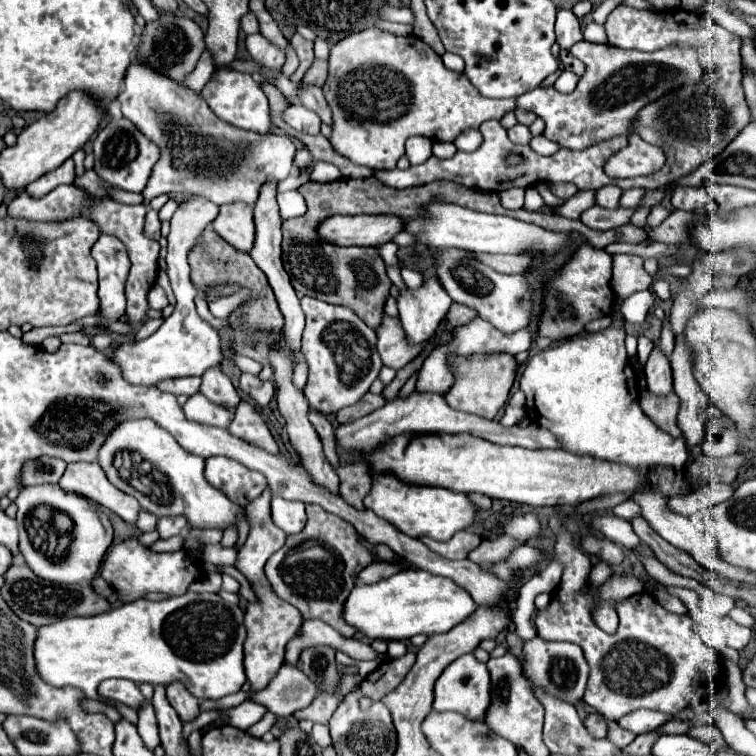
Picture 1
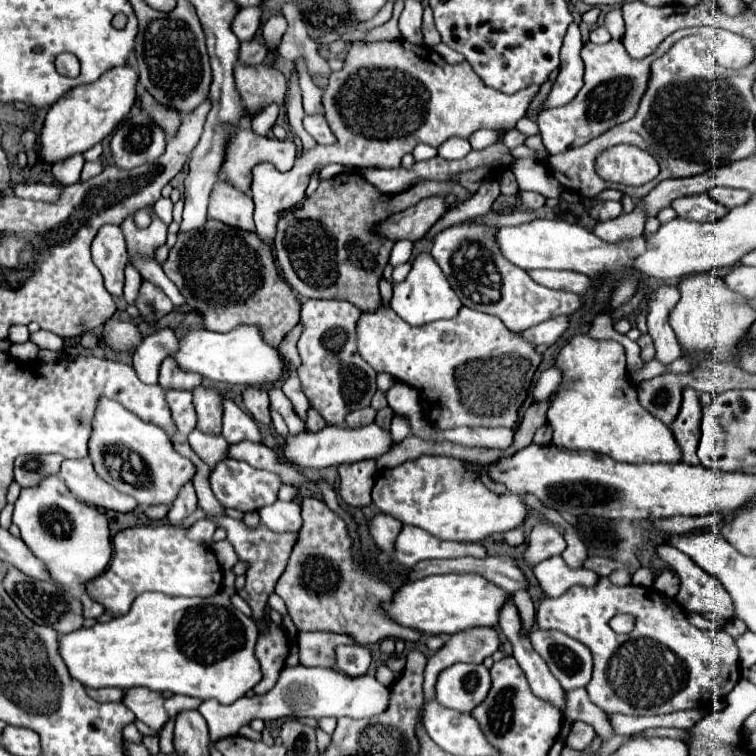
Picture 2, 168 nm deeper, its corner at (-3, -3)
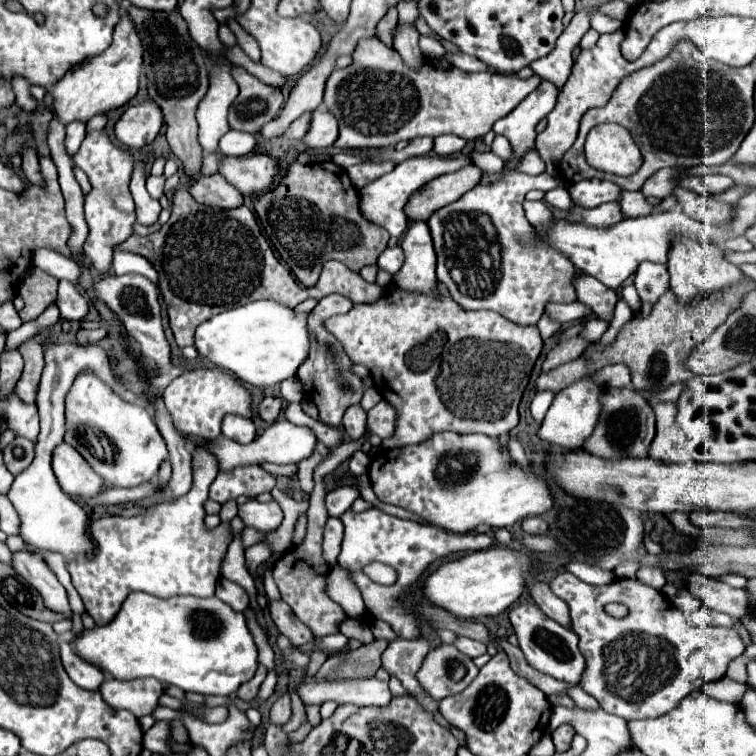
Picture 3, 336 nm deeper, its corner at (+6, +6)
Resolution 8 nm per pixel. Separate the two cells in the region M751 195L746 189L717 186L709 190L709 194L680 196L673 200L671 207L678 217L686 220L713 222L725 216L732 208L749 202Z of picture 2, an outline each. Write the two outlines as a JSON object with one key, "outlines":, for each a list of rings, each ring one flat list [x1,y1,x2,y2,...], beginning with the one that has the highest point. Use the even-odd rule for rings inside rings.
{"outlines":[[[723,186,713,187,713,189,709,190,710,198,714,202,720,202,722,206,727,208,727,211,749,202,751,195,746,189,735,189]],[[709,194,680,196,671,203,678,217,696,222,713,222,727,214,727,208,720,202,714,202]]]}

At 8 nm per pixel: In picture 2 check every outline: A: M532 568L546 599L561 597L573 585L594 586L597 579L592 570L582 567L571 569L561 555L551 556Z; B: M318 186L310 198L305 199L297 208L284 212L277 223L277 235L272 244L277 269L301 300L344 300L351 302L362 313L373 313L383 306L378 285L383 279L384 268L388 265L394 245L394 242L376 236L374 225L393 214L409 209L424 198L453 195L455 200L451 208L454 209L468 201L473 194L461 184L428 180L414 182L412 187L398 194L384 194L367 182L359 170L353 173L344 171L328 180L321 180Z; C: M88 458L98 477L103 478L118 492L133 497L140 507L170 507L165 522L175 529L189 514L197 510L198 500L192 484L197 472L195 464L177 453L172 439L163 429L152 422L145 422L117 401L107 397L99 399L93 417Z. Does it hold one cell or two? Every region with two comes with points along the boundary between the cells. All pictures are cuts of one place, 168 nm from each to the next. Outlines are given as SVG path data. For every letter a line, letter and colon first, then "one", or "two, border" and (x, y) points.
A: one
B: one
C: two, border (191, 482), (189, 481), (178, 492), (170, 507)

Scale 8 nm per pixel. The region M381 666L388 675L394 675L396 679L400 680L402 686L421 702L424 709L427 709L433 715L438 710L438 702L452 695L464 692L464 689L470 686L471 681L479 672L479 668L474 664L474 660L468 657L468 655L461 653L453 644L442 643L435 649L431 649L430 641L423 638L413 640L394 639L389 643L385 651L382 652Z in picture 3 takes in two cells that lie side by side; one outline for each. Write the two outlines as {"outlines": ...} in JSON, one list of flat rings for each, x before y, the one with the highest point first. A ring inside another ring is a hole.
{"outlines":[[[396,638,382,652,381,666,388,675,394,675,400,680,402,686,421,702,424,709,434,715,438,710,438,702,422,689,420,682,416,679,416,673,430,651,431,645,428,639]],[[442,643,426,654,422,666,416,673,416,679,432,699,440,702,442,699,464,692,478,672,479,668,472,658,461,653,453,644]]]}

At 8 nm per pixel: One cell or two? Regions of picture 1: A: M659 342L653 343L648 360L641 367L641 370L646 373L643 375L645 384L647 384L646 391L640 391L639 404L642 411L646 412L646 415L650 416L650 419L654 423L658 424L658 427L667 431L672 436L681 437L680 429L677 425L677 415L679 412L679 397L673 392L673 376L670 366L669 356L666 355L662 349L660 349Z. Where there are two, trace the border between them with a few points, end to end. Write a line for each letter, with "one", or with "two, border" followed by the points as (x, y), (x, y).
A: two, border (646, 390), (648, 389), (653, 394), (672, 392)

